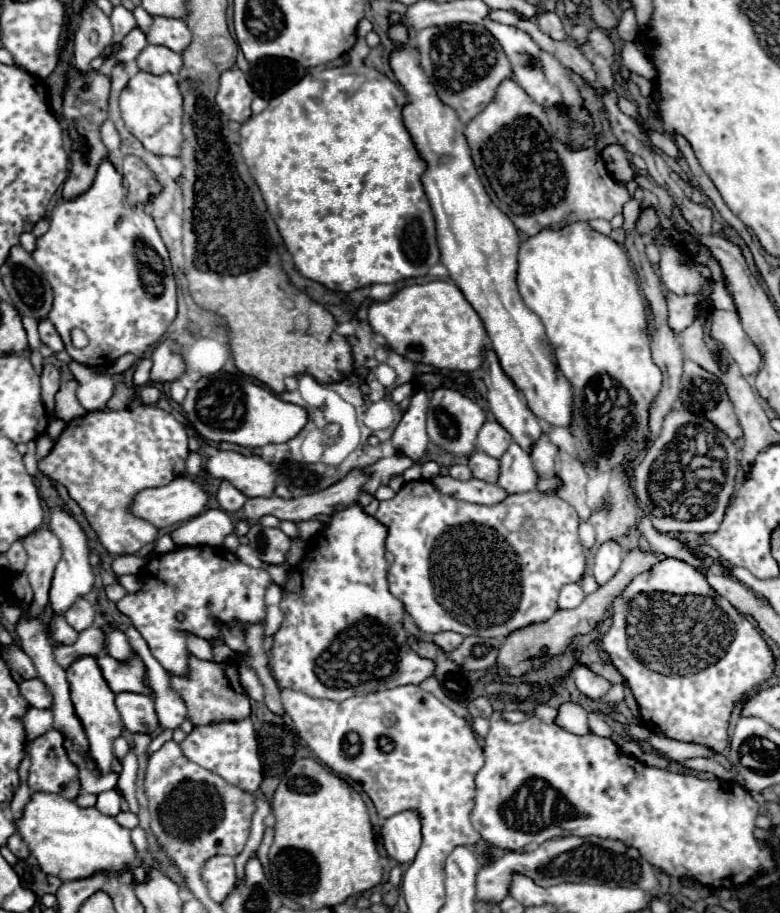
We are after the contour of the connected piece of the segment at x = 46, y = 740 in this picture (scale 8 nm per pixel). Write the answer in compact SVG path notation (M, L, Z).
M50 729L48 733L36 737L28 743L28 755L30 755L30 771L28 771L28 787L30 791L42 791L42 793L56 793L70 801L74 801L80 795L80 777L78 777L78 765L74 765L68 759L68 751L64 747L64 735L58 729Z

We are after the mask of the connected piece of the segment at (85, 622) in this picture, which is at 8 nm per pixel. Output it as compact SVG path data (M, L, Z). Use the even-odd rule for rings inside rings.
M78 599L66 613L64 613L66 621L76 629L76 631L84 631L92 625L94 621L94 605L88 603L86 599Z

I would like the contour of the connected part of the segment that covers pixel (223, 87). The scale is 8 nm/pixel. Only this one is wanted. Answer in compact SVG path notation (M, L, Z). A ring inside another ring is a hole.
M232 67L222 73L220 89L216 93L216 105L230 121L248 121L252 117L252 99L254 91L248 85L246 75L238 67Z

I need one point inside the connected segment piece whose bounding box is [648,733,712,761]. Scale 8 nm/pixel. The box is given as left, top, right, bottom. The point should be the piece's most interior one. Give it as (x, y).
(674, 750)

